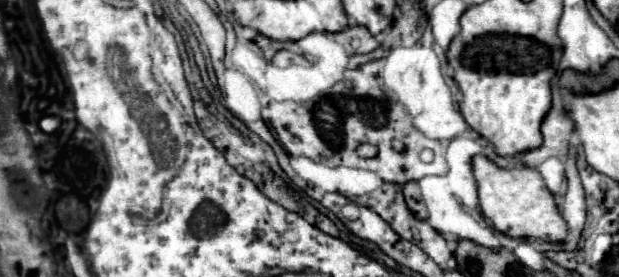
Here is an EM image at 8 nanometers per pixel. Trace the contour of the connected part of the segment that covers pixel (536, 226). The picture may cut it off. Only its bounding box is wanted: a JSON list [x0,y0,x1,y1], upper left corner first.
[474,155,568,243]

